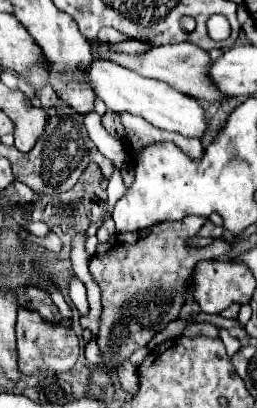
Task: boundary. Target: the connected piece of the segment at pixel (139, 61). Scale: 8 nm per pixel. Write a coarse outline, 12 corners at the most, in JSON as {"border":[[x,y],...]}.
{"border":[[194,43],[120,53],[100,59],[204,101],[222,101],[206,79],[208,53]]}

